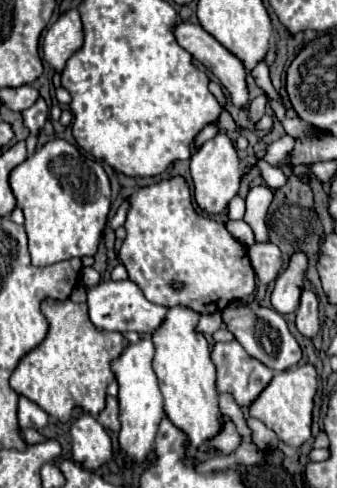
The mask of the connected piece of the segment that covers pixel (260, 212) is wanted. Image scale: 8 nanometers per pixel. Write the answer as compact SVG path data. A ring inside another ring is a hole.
M252 187L246 197L246 217L244 221L252 227L256 243L268 243L266 211L272 201L272 191L268 187Z

